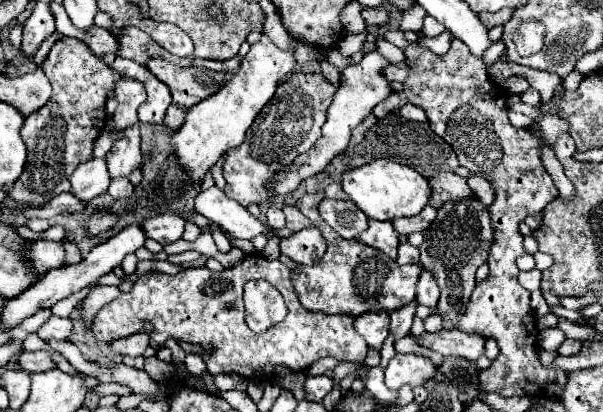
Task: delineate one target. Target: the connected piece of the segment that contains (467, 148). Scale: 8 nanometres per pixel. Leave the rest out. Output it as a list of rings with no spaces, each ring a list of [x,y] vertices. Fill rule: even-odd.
[[[453,38],[445,56],[437,56],[425,46],[415,46],[415,42],[403,54],[411,70],[403,82],[407,100],[425,110],[431,130],[451,144],[459,164],[471,174],[489,180],[497,190],[495,202],[489,208],[495,230],[487,260],[489,276],[475,286],[467,310],[457,322],[459,330],[495,338],[499,344],[499,356],[487,370],[479,370],[481,390],[499,396],[561,396],[567,372],[539,362],[537,326],[535,318],[529,318],[529,290],[517,282],[519,270],[515,266],[515,260],[525,254],[519,232],[521,220],[541,212],[559,196],[557,186],[539,160],[537,138],[527,128],[513,128],[509,124],[505,92],[489,80],[481,58],[473,56],[461,40]]]

